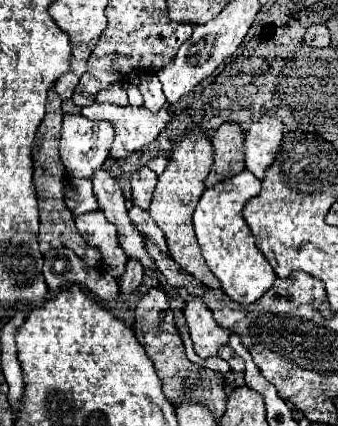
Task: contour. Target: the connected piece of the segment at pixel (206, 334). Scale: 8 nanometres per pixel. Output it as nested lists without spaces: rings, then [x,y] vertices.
[[[192,298],[190,302],[186,302],[184,318],[190,328],[194,350],[200,358],[216,356],[218,348],[228,342],[230,332],[216,324],[210,308],[200,298]]]

